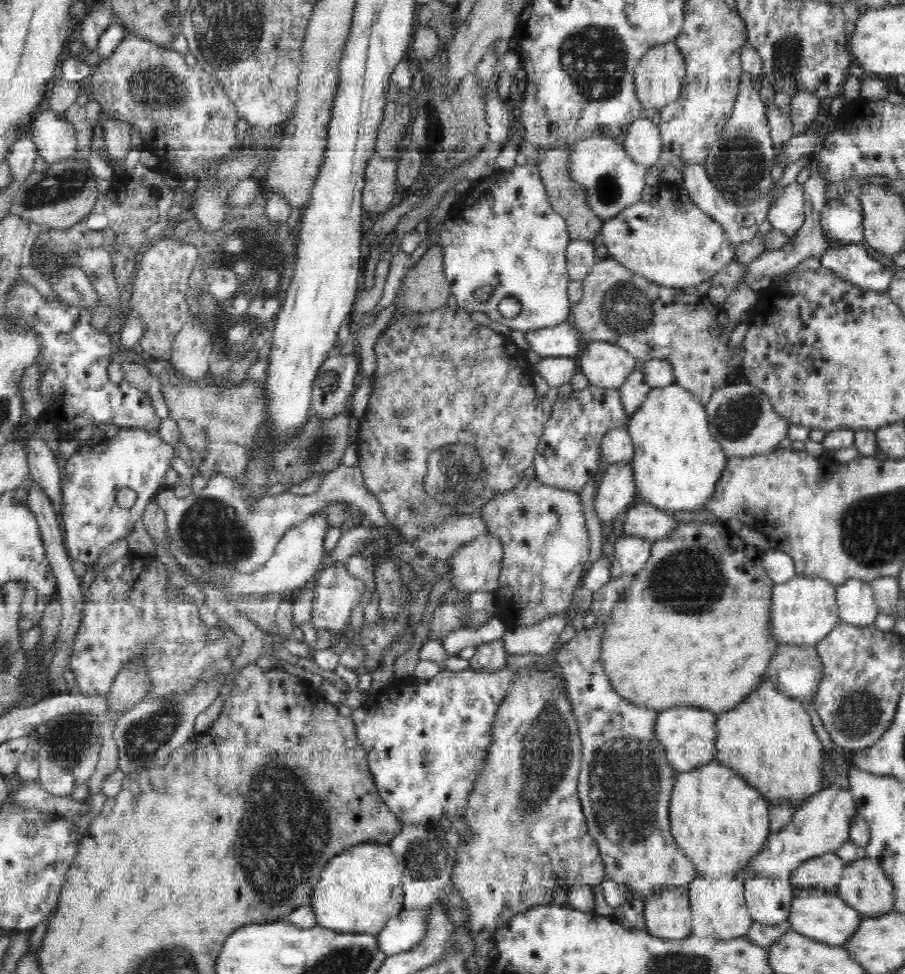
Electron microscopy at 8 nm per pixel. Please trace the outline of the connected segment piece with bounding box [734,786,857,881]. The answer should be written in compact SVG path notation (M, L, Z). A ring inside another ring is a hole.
M831 786L826 789L822 788L820 792L807 798L802 805L798 806L792 820L784 829L770 834L762 852L752 858L748 868L744 868L734 878L744 881L752 877L789 880L791 873L805 860L824 853L834 853L839 846L849 840L851 822L854 821L857 812L855 804L855 798L852 798L850 790Z

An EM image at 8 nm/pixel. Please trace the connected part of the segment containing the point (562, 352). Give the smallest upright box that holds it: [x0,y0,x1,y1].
[525,320,580,357]

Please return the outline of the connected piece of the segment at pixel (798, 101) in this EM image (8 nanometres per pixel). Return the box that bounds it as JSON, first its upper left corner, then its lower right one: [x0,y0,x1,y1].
[789,92,825,136]

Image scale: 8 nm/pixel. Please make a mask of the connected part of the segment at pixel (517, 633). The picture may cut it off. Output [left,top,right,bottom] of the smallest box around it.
[501,610,575,657]

